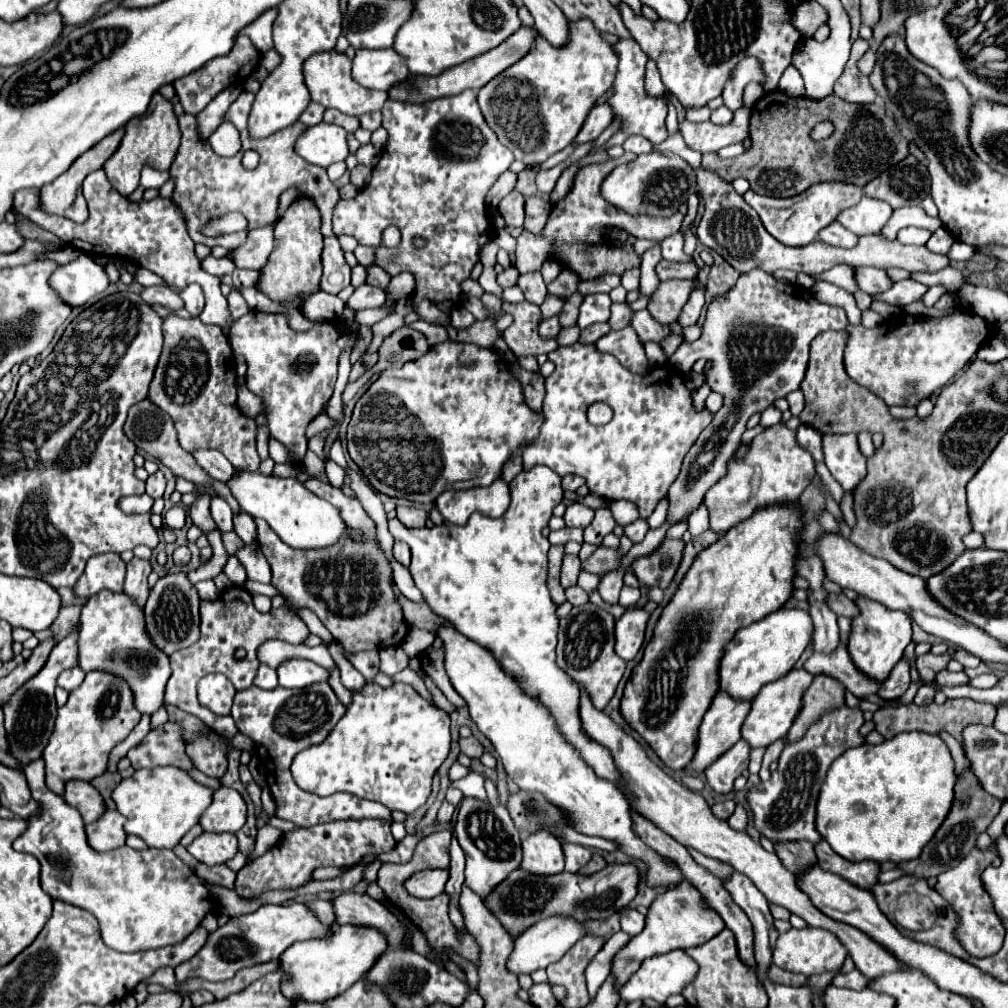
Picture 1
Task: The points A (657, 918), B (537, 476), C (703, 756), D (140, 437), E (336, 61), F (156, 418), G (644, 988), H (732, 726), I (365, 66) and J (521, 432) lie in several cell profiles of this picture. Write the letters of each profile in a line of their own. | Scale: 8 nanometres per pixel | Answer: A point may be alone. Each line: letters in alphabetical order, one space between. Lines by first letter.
A
B
C H
D F
E
G
I
J

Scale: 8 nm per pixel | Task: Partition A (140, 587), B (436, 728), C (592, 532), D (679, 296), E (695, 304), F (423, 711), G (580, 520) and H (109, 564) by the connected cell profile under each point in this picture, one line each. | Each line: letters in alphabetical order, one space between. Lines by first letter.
A
B F
C
D
E
G
H

